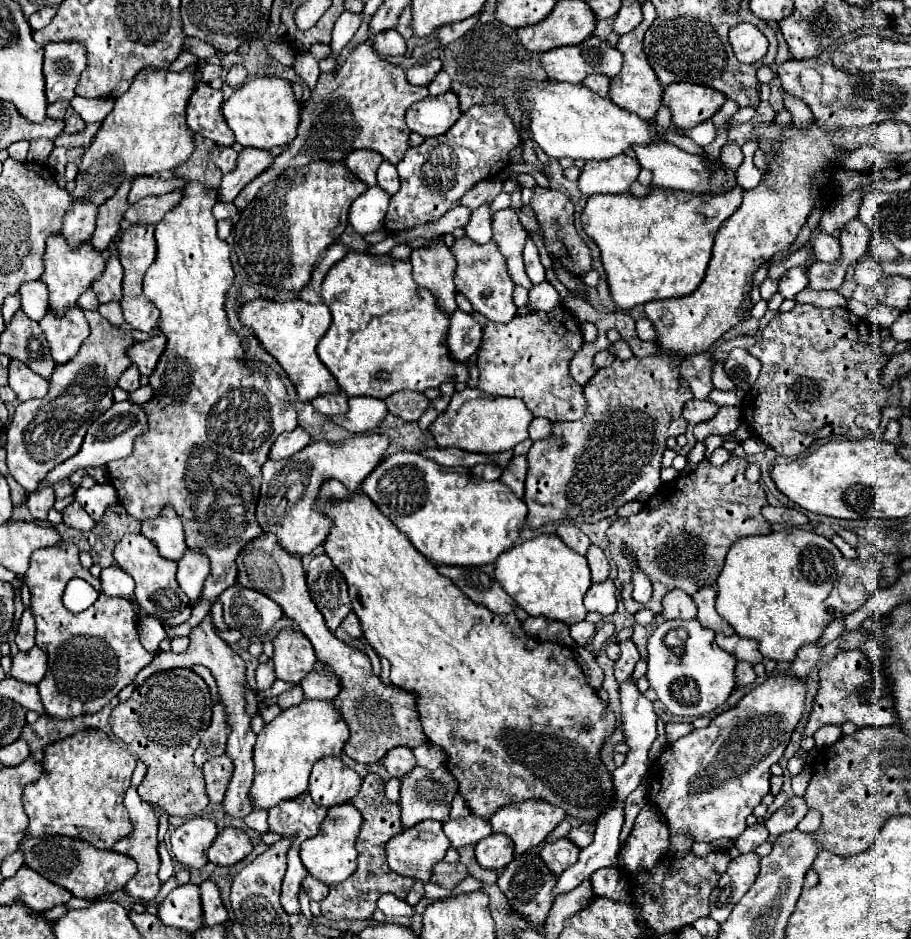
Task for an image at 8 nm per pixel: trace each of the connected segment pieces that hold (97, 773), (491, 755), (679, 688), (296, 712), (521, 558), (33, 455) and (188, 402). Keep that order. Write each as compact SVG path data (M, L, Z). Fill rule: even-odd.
M84 729L48 745L42 765L42 777L30 783L22 795L30 819L26 837L62 835L88 841L96 849L112 849L116 841L132 833L132 821L122 799L130 787L136 759L104 731Z
M326 481L322 485L320 491L320 499L318 499L318 509L328 513L328 517L334 519L334 527L324 543L324 551L326 555L332 559L332 563L336 565L336 569L340 569L348 581L348 589L350 589L350 599L352 599L352 611L358 615L360 623L362 623L362 631L364 637L368 641L368 645L372 645L372 649L380 655L386 657L392 665L392 685L416 695L416 707L418 707L418 715L424 727L426 737L430 739L430 743L438 745L444 749L446 753L446 767L448 771L456 777L458 781L458 793L468 801L468 807L472 809L472 813L484 821L490 821L490 817L512 803L520 803L526 799L542 799L548 801L550 805L562 807L566 811L566 815L578 819L580 823L596 823L596 819L600 817L600 813L604 813L612 801L614 801L614 783L612 783L612 773L606 769L606 765L600 759L600 749L606 737L610 737L616 729L616 715L614 711L608 707L606 701L598 699L596 691L586 683L586 677L580 669L580 665L576 663L572 649L558 645L558 643L542 643L532 639L530 635L526 635L520 627L520 621L516 619L516 615L506 613L492 613L482 605L476 605L474 601L468 601L468 597L464 597L464 593L460 593L460 589L456 589L456 585L452 585L452 581L448 581L446 577L442 577L436 567L424 557L420 555L414 545L388 521L388 517L384 517L376 505L372 505L372 501L368 501L368 497L364 497L360 491L356 491L354 495L350 495L338 481Z
M698 619L688 621L664 621L658 625L654 635L648 639L648 681L650 687L656 691L658 699L666 705L668 713L680 717L702 717L720 705L726 703L730 693L736 689L736 675L734 675L736 659L716 645L714 631L700 625ZM684 627L688 631L686 651L684 655L676 655L672 649L664 645L664 635L670 629ZM682 677L682 683L674 683Z
M304 699L300 705L282 711L272 723L264 725L264 729L258 733L258 741L254 747L256 777L250 789L254 807L270 809L272 805L278 805L284 799L302 795L308 789L312 765L320 757L342 755L342 747L348 737L348 725L342 719L340 711L334 707L334 701Z
M540 535L516 545L504 551L494 565L498 583L528 615L546 617L548 621L562 621L566 625L586 619L588 611L582 601L592 585L586 557L566 549L556 535Z
M84 311L90 323L90 337L82 343L80 351L72 361L58 365L50 377L50 389L44 399L24 401L16 407L14 419L6 431L6 451L10 475L28 491L36 491L40 481L60 465L62 461L74 457L80 451L82 439L88 427L112 407L112 391L120 375L132 365L128 349L136 343L130 331L122 327L112 327L98 311Z
M190 181L190 183L184 185L184 193L182 193L180 203L174 209L170 209L162 217L162 221L156 225L156 233L154 233L156 240L156 263L152 263L152 269L148 269L146 275L144 275L144 295L160 309L160 325L162 325L162 333L168 337L168 345L166 345L164 355L158 361L156 371L150 375L150 385L154 389L154 399L150 403L142 405L142 409L148 413L148 419L150 419L148 431L142 437L136 439L134 453L130 457L108 463L110 483L116 487L120 503L126 507L126 511L132 517L136 517L138 521L152 519L152 517L156 517L160 513L160 509L166 503L170 503L176 509L176 513L182 517L182 523L184 523L186 545L192 547L192 549L200 549L202 553L206 553L210 557L212 569L210 569L210 575L208 575L208 579L204 583L202 597L204 599L212 599L212 601L216 601L218 595L224 589L228 589L228 587L232 587L236 583L236 563L234 563L234 559L238 557L242 545L246 545L248 541L252 541L254 537L258 537L262 533L262 527L256 521L256 501L260 497L260 481L262 481L260 469L262 469L262 465L268 459L270 447L272 447L272 443L276 441L276 437L282 431L292 431L298 425L296 423L296 411L294 411L292 403L286 399L286 389L284 389L280 377L268 365L264 365L264 363L252 363L250 365L250 361L246 361L246 353L242 349L242 343L240 343L238 335L228 325L224 301L226 301L226 291L228 291L228 287L234 281L234 271L232 271L232 265L230 265L230 247L228 247L226 241L218 239L218 235L216 235L216 219L212 215L212 207L216 205L216 201L218 201L216 189L210 189L210 187L206 187L206 185L198 183L198 181Z

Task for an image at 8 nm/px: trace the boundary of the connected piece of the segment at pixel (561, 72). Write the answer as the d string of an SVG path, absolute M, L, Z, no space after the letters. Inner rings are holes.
M588 37L580 45L558 47L540 53L540 65L552 81L582 83L586 75L602 73L616 77L622 67L622 57L616 47L608 47L598 37Z

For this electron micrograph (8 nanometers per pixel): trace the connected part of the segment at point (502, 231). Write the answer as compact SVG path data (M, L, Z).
M502 209L494 213L492 219L492 241L498 245L498 251L502 253L508 275L516 285L522 285L526 289L532 287L526 271L524 271L524 259L522 249L526 245L528 233L518 221L518 215L512 209Z

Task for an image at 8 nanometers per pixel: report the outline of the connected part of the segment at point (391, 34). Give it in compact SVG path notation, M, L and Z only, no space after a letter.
M388 29L388 31L376 33L374 49L380 55L396 57L396 55L404 55L406 53L406 41L404 41L404 37L396 29Z

